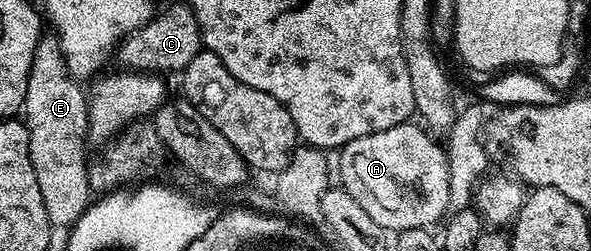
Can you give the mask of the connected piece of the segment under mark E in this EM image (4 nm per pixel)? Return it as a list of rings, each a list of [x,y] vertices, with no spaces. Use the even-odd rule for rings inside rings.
[[[54,34],[43,35],[35,48],[34,60],[31,62],[22,116],[28,132],[30,162],[38,179],[38,188],[41,189],[47,218],[52,226],[58,230],[72,227],[92,202],[92,193],[89,188],[88,158],[84,156],[84,144],[88,142],[88,101],[85,89],[81,89],[79,86],[81,86],[79,81],[66,68],[60,41]]]

